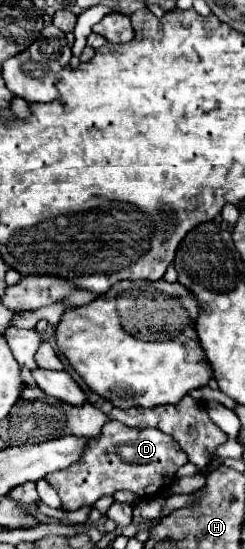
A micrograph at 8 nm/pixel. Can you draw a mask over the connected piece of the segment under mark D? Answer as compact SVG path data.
M107 422L103 426L103 432L87 446L81 460L77 464L73 464L73 468L51 472L51 476L47 476L45 480L57 490L65 510L77 510L81 506L93 506L101 496L115 494L117 490L131 490L139 498L151 498L175 482L173 480L175 472L185 462L187 462L187 454L179 448L179 444L171 436L159 432L157 428L129 428L119 422Z

